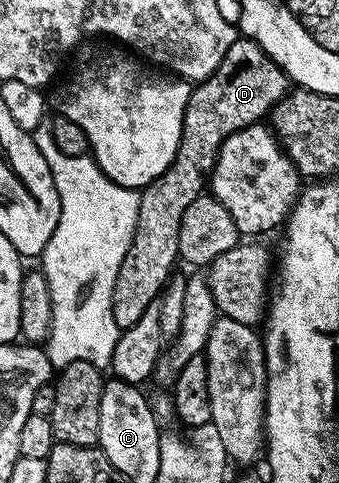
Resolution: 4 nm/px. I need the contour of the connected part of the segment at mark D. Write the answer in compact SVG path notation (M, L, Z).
M238 37L231 49L223 53L223 61L219 61L219 69L211 77L196 84L190 90L187 109L183 113L183 129L179 137L179 149L167 165L167 169L155 181L140 188L139 217L135 225L135 233L131 245L127 249L127 257L123 257L123 265L119 265L119 273L115 277L115 289L111 301L111 313L115 317L115 325L124 329L135 325L139 317L143 317L147 305L158 302L159 296L166 288L170 276L179 263L179 225L183 221L183 212L187 205L195 201L206 190L207 177L213 174L213 166L217 160L219 149L231 133L249 127L253 123L262 122L272 112L273 107L290 90L291 80L282 71L281 66L272 59L253 39Z

